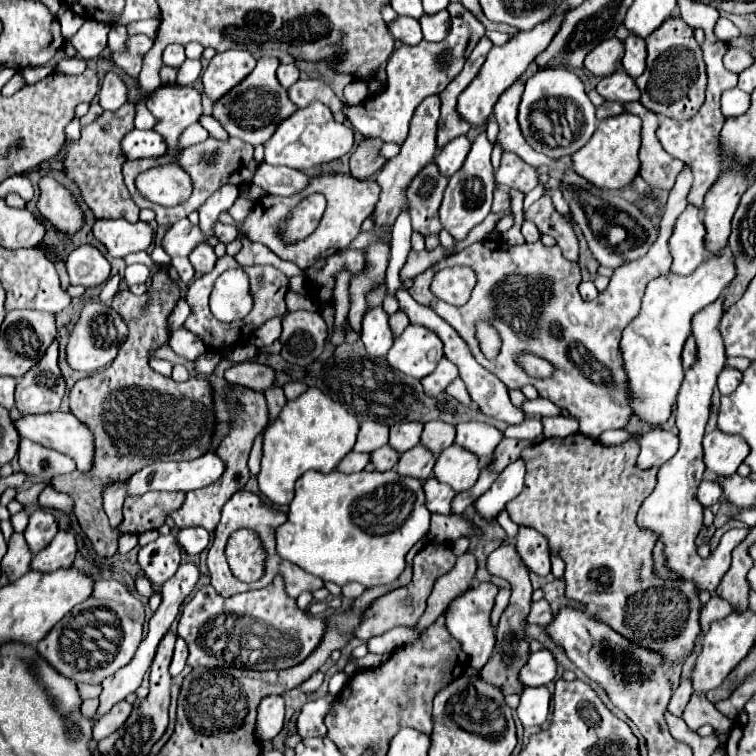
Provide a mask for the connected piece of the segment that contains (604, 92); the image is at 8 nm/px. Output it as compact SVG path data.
M617 70L611 76L601 78L601 82L597 84L597 92L605 100L613 100L613 102L621 102L621 104L635 102L641 96L639 88L635 86L635 80L629 74L625 74L623 70Z

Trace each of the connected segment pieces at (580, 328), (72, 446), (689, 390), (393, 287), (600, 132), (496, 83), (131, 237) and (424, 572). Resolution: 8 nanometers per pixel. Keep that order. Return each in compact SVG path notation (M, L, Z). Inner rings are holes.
M683 168L681 176L677 178L677 184L673 186L673 192L669 194L665 214L661 218L661 234L657 236L653 248L649 248L649 252L643 258L619 266L609 282L609 288L591 302L583 300L577 290L577 286L581 284L579 264L567 260L561 254L559 246L545 246L541 242L509 246L503 240L497 242L483 240L471 244L459 254L437 264L437 268L471 264L471 268L477 274L477 284L473 288L471 300L465 306L453 308L451 304L445 304L431 294L429 284L435 274L435 268L429 268L415 278L415 284L409 288L409 294L419 304L429 306L445 322L449 322L455 328L455 332L467 342L475 360L483 368L493 372L499 380L503 380L507 388L521 388L525 384L533 384L539 390L541 398L547 398L561 410L567 410L569 416L573 416L579 422L583 436L597 440L609 428L625 428L633 416L633 410L629 410L629 388L619 340L625 326L639 314L645 284L661 274L667 274L671 268L671 252L667 240L675 224L675 218L687 206L691 182L693 182L691 172ZM533 296L543 300L543 304L537 308L535 330L533 330ZM477 320L493 320L493 326L499 330L503 338L501 354L495 360L487 360L479 350L473 330ZM519 354L535 354L539 358L549 360L555 368L553 376L549 378L529 376L517 364Z
M51 412L51 414L37 414L37 416L21 416L17 422L15 422L15 428L19 432L21 438L29 438L41 446L47 446L47 448L53 448L61 454L67 454L75 460L77 464L77 470L83 472L83 474L89 474L91 472L91 466L93 466L93 432L81 424L73 414L67 414L67 412Z
M723 298L717 300L717 304L711 304L709 308L703 308L701 312L697 312L697 316L693 318L693 336L697 340L699 352L697 352L697 364L693 364L693 368L685 372L685 380L677 396L675 424L679 430L681 446L679 446L679 452L659 468L657 486L651 492L651 496L643 502L639 516L637 516L637 524L659 534L661 542L665 544L665 556L667 556L669 568L677 572L683 580L695 580L699 590L715 590L719 586L721 578L731 566L731 554L733 554L733 548L731 548L729 564L711 564L711 560L709 558L703 560L695 548L699 522L703 522L703 506L697 502L697 488L705 474L701 440L705 434L707 418L709 418L711 394L713 394L717 376L725 366L725 348L723 348L721 332L717 330L721 316L723 316L721 304L723 304Z
M403 210L393 226L391 232L391 260L389 260L389 268L387 268L387 292L385 292L385 300L383 300L383 308L387 310L387 314L395 314L399 310L399 302L395 298L397 290L401 288L401 278L399 272L407 260L407 254L411 250L411 218L409 212Z
M623 112L619 116L601 120L597 126L597 132L593 138L579 150L571 154L573 172L577 172L581 178L589 180L597 188L605 190L617 190L627 184L639 174L639 146L641 146L641 120L629 112Z
M565 12L563 14L557 14L557 16L551 16L547 18L545 22L539 22L535 28L531 30L519 30L517 34L513 34L509 38L509 42L505 42L503 46L493 46L487 54L487 60L485 64L481 66L479 74L473 78L473 82L463 90L463 94L459 96L459 102L457 102L457 112L461 114L461 118L465 118L469 124L473 126L483 126L489 116L493 114L493 106L495 102L499 100L499 96L527 70L529 62L533 62L533 58L537 54L541 54L549 42L553 40L553 36L559 32L561 24L565 20Z
M123 218L95 220L93 236L103 242L113 258L125 258L131 252L147 250L153 242L153 230L147 222L131 224Z
M447 544L425 546L421 552L417 552L417 556L413 560L411 582L407 586L391 590L389 594L383 594L377 600L373 600L373 604L369 604L369 608L365 608L361 612L361 624L353 630L353 638L367 642L371 636L385 634L387 630L391 630L395 626L413 626L421 618L421 614L425 612L425 604L427 604L427 598L429 598L429 592L431 592L435 580L439 576L447 574L455 566L455 562L457 562L457 556L449 550Z

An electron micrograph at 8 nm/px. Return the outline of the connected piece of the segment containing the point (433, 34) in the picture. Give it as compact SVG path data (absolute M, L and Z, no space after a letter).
M443 10L439 14L433 14L433 16L423 14L419 18L419 22L421 22L423 38L427 42L441 42L449 32L449 12L447 10Z

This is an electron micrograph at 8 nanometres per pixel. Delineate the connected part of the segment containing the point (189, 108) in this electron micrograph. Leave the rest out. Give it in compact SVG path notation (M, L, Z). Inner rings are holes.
M161 86L147 98L145 104L151 114L159 118L157 132L165 136L169 148L173 144L177 148L181 132L199 122L203 114L201 96L193 86Z

